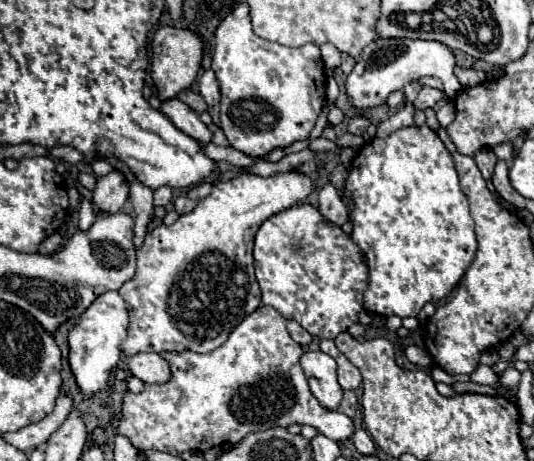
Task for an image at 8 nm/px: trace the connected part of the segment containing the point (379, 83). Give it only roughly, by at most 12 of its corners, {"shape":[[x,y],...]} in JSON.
{"shape":[[376,38],[346,80],[356,108],[424,76],[462,90],[438,40]]}

